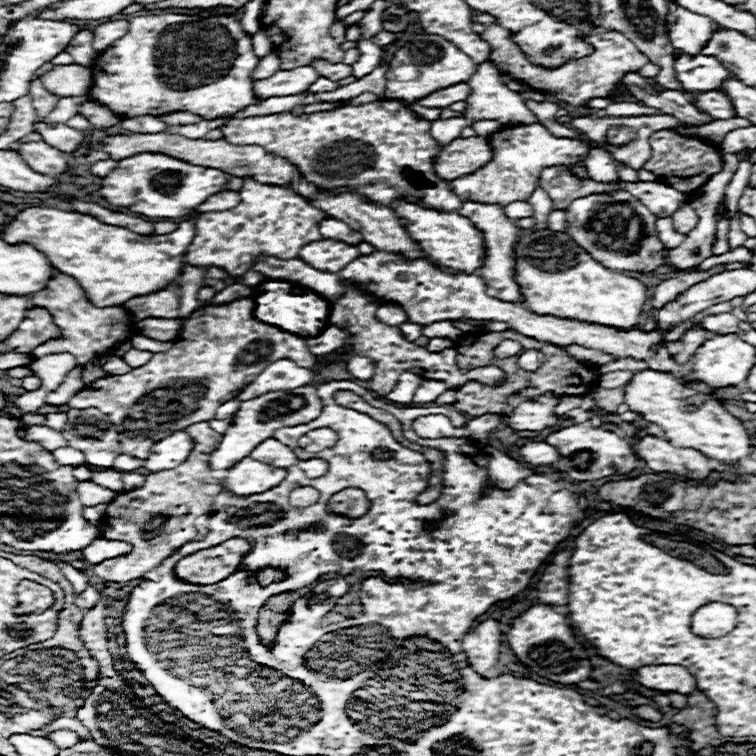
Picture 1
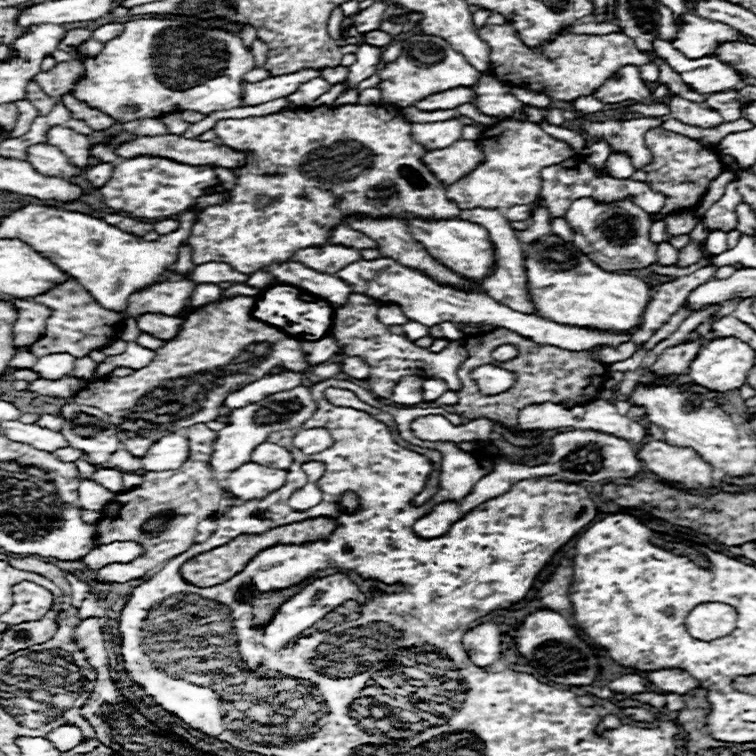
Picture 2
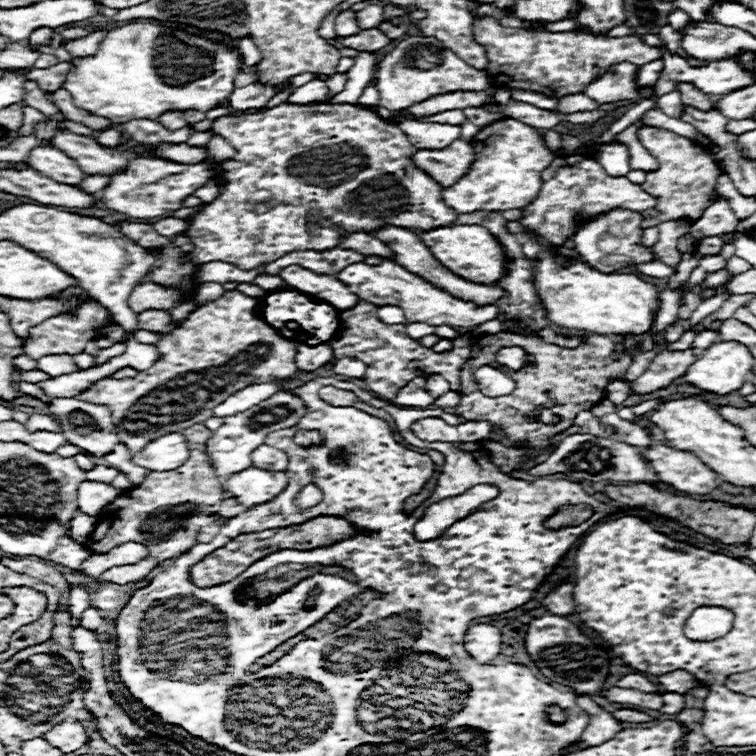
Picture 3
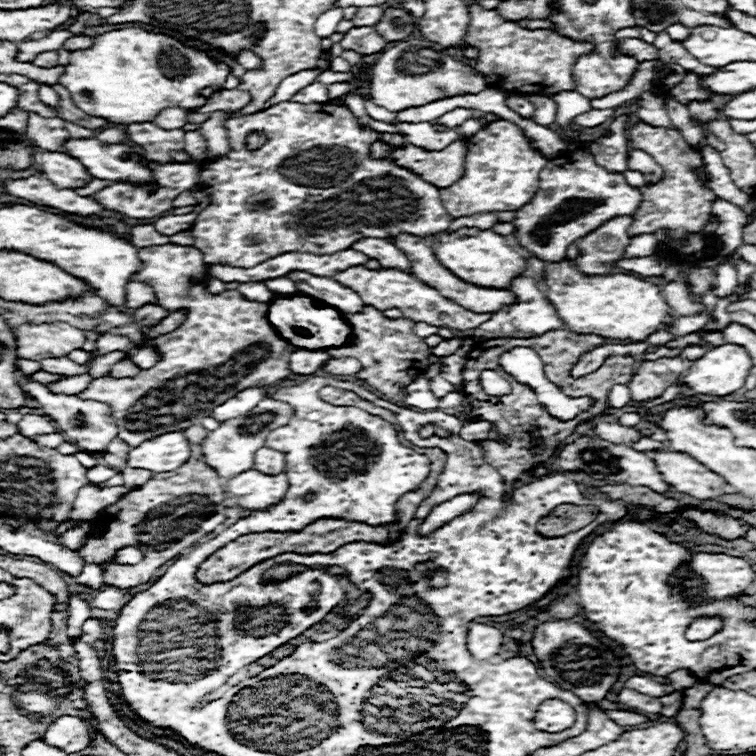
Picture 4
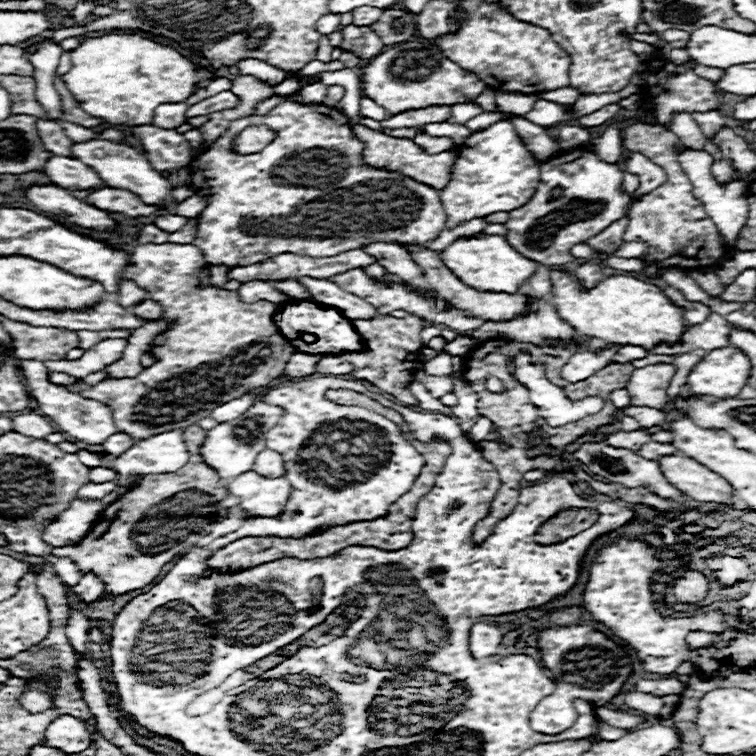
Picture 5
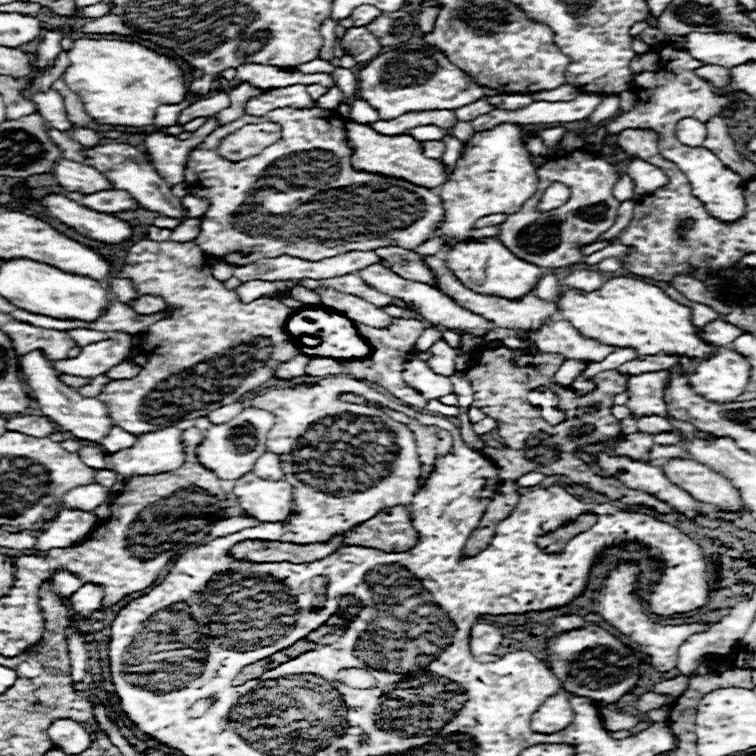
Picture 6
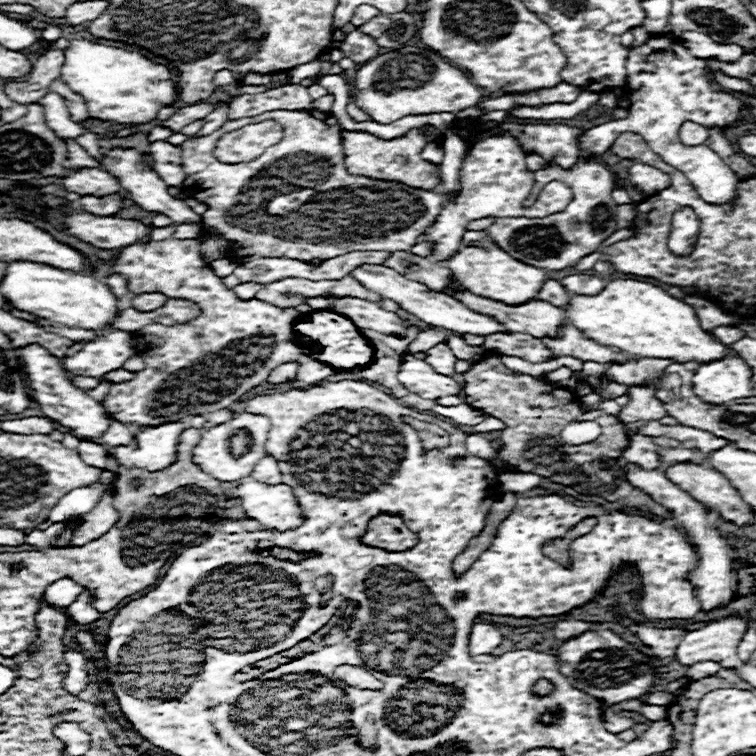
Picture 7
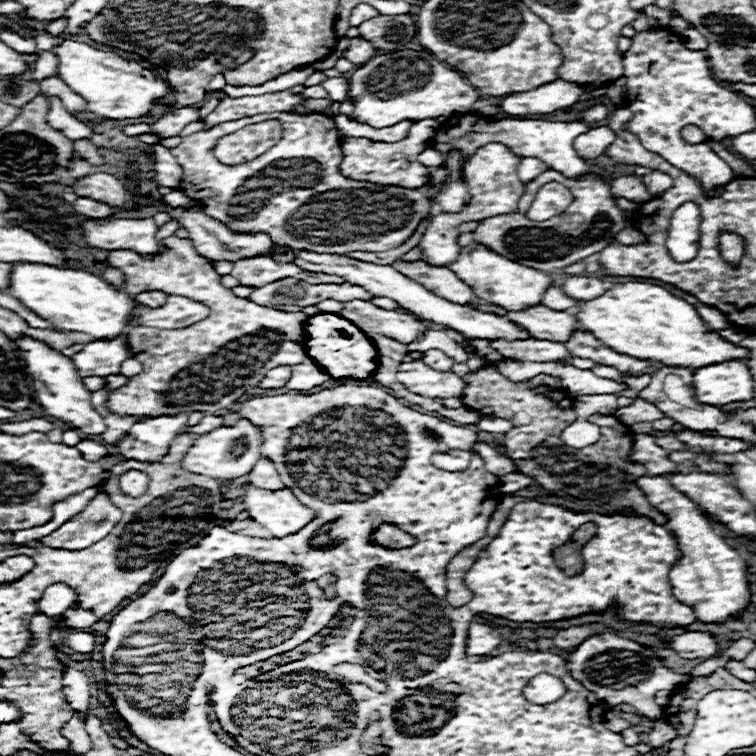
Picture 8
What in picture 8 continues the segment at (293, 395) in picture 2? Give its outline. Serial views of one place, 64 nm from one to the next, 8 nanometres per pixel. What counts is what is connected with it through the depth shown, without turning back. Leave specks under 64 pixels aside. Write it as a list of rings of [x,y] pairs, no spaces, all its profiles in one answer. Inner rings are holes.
[[[240,418],[234,426],[220,426],[212,432],[206,432],[196,438],[196,444],[188,450],[184,458],[184,468],[220,480],[234,480],[246,476],[256,460],[260,460],[262,446],[262,430],[256,428],[248,418]]]

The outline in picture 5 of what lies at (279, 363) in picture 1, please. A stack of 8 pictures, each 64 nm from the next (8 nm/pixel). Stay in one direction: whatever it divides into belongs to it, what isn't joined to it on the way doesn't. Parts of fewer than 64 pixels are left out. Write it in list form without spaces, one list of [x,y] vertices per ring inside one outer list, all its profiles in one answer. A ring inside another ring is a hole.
[[[242,394],[242,396],[238,396],[238,398],[234,398],[234,400],[218,406],[218,408],[214,408],[210,416],[212,416],[216,422],[234,420],[234,418],[238,418],[240,414],[244,414],[250,406],[254,406],[256,400],[258,400],[256,394]]]

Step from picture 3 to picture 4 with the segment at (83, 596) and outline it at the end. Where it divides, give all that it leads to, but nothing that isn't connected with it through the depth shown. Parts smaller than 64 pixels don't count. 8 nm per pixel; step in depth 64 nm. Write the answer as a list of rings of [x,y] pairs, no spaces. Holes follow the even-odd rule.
[[[72,594],[68,600],[68,636],[72,636],[72,638],[80,636],[82,624],[86,618],[90,618],[88,602],[80,594]]]

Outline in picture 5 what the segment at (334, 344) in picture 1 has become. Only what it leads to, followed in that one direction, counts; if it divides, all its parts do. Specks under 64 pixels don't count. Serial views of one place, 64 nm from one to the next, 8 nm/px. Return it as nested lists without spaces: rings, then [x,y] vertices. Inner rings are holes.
[[[294,352],[290,360],[286,362],[286,376],[310,376],[314,374],[316,364],[324,358],[324,354],[306,354],[306,352]]]

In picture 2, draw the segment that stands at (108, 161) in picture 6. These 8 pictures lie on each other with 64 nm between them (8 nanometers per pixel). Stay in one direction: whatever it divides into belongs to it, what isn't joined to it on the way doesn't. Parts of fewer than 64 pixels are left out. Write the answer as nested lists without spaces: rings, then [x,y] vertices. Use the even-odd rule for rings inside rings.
[[[52,126],[46,136],[48,136],[48,140],[46,140],[48,144],[56,144],[56,148],[60,148],[78,166],[90,164],[90,148],[92,146],[84,134],[78,134],[64,126]]]

